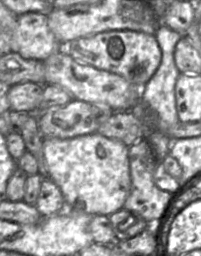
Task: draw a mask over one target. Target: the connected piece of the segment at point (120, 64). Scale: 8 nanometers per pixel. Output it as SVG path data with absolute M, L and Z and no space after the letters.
M132 30L100 32L75 39L63 48L80 63L120 75L139 88L153 76L162 58L155 35Z

